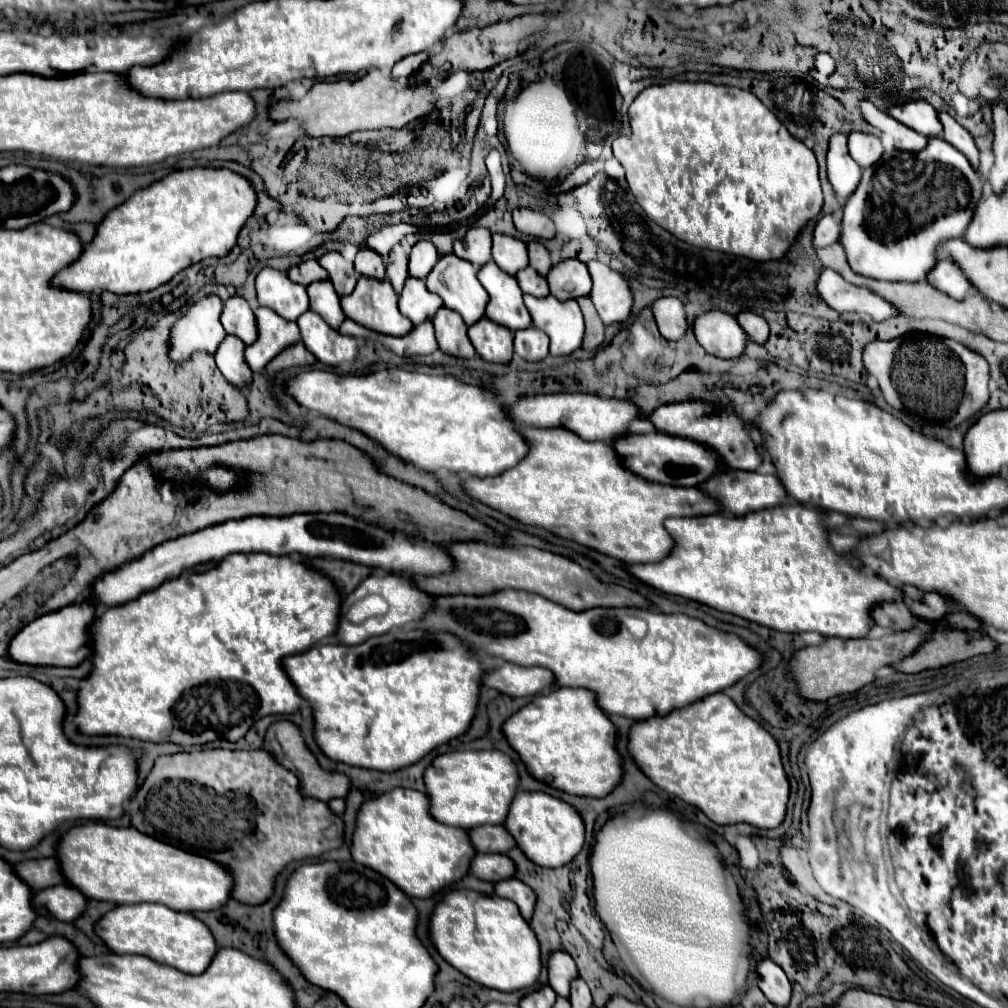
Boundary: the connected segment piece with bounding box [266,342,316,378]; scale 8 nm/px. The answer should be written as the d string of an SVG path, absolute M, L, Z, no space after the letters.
M298 342L296 346L288 346L288 350L280 352L268 366L266 366L266 374L270 378L274 378L280 370L286 370L286 368L292 368L292 366L308 366L308 364L314 364L316 358L304 348L302 342Z

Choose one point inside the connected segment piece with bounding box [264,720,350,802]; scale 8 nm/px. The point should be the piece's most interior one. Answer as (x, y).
(284, 739)

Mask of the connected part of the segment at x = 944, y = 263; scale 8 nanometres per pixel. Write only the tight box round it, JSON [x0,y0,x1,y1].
[926,258,970,300]

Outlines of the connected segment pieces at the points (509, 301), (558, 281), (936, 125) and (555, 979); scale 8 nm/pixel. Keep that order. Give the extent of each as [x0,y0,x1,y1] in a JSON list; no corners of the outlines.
[[478,262,532,330],[546,260,592,300],[890,100,942,138],[548,952,578,998]]

